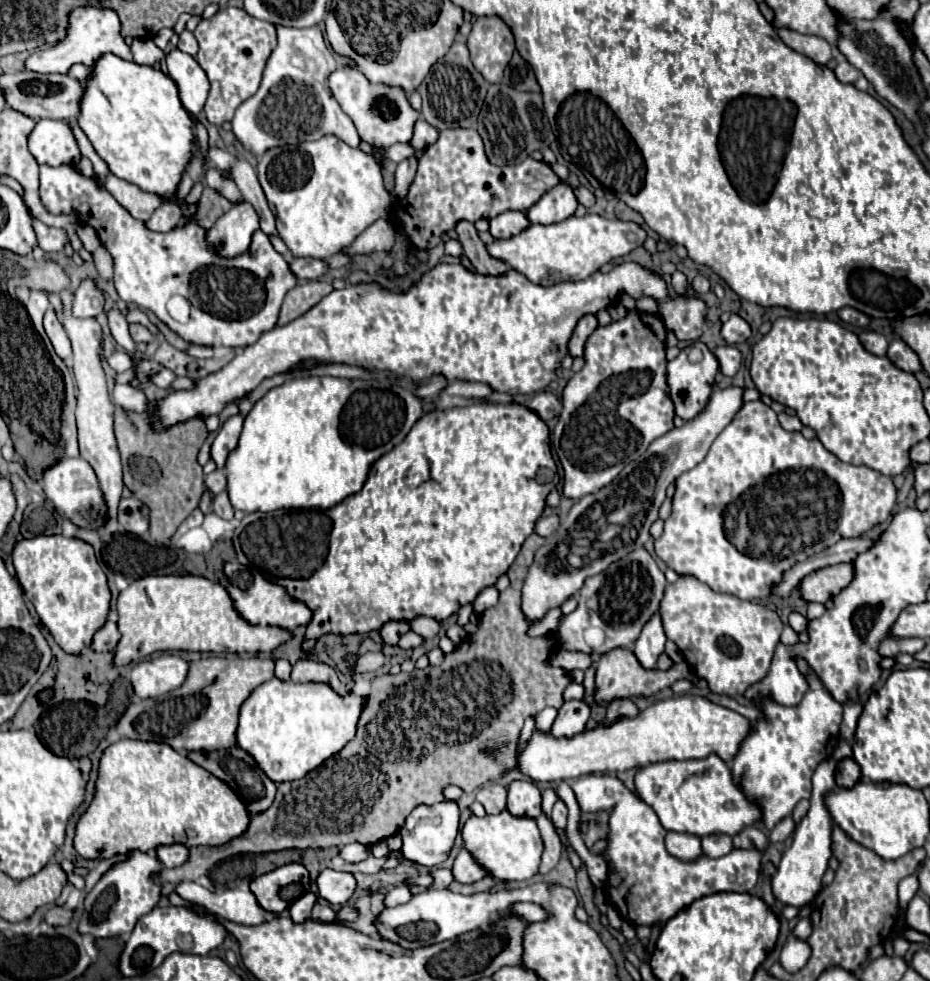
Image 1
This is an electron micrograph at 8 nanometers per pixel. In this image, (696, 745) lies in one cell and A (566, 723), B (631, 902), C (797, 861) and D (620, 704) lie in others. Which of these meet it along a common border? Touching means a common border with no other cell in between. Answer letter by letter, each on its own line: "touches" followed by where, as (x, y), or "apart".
A: touches (565, 735)
B: touches (592, 773)
C: apart
D: touches (621, 715)

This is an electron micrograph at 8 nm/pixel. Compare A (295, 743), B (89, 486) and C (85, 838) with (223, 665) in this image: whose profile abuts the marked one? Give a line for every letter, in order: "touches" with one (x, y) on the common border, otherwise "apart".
A: touches (242, 703)
B: apart
C: touches (155, 741)

